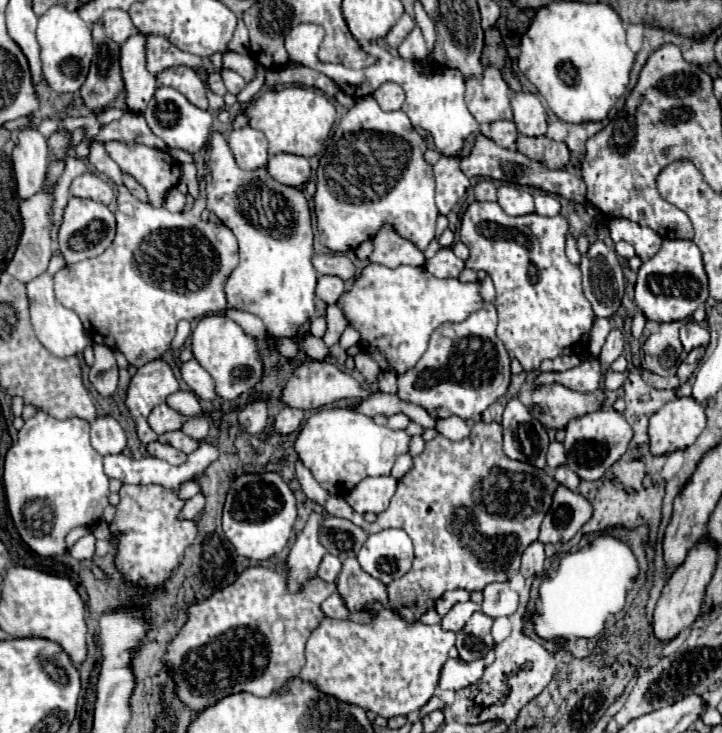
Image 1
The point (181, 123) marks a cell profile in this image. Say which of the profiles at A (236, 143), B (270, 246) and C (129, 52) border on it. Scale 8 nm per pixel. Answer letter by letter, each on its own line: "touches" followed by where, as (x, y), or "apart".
A: apart
B: touches (208, 138)
C: touches (151, 98)

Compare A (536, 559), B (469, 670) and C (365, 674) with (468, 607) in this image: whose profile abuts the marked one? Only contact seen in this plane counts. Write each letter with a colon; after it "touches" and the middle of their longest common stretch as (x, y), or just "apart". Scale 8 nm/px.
A: apart
B: apart
C: touches (446, 630)

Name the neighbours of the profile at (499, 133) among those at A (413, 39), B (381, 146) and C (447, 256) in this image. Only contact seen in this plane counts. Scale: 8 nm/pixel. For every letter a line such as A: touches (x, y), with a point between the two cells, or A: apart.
A: apart
B: apart
C: apart

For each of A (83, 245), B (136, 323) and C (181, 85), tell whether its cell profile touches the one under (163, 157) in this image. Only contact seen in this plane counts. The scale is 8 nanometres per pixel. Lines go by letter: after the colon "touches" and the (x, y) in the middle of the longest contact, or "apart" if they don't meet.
A: apart
B: touches (112, 159)
C: apart

